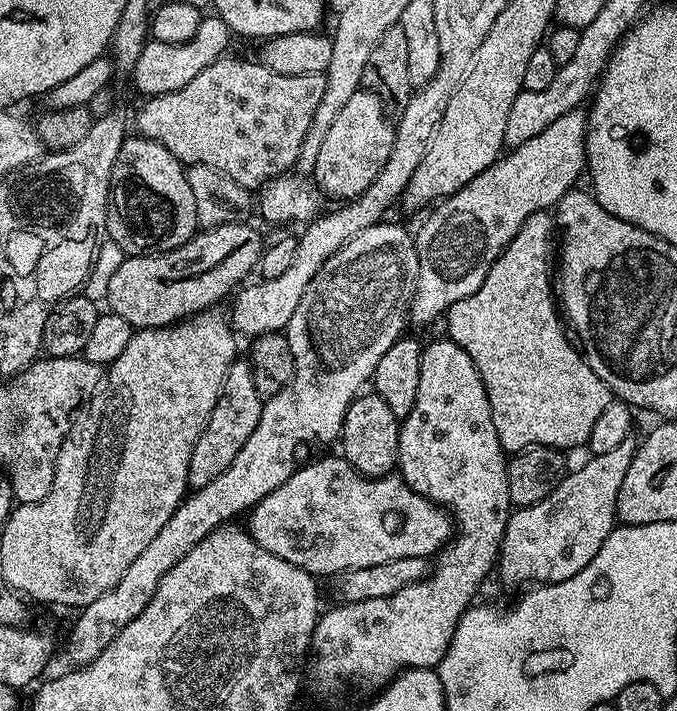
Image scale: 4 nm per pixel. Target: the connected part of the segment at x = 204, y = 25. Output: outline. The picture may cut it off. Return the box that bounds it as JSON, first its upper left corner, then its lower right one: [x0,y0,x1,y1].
[130,15,232,98]

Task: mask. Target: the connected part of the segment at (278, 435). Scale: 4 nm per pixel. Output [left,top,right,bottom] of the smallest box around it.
[68,222,418,666]

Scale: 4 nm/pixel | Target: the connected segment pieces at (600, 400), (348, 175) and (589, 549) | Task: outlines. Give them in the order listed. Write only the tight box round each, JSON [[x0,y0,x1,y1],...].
[[446,210,614,454],[311,90,396,202],[498,438,637,586]]

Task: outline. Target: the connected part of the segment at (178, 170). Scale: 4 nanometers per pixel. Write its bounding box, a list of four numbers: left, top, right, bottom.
[107,134,197,256]

